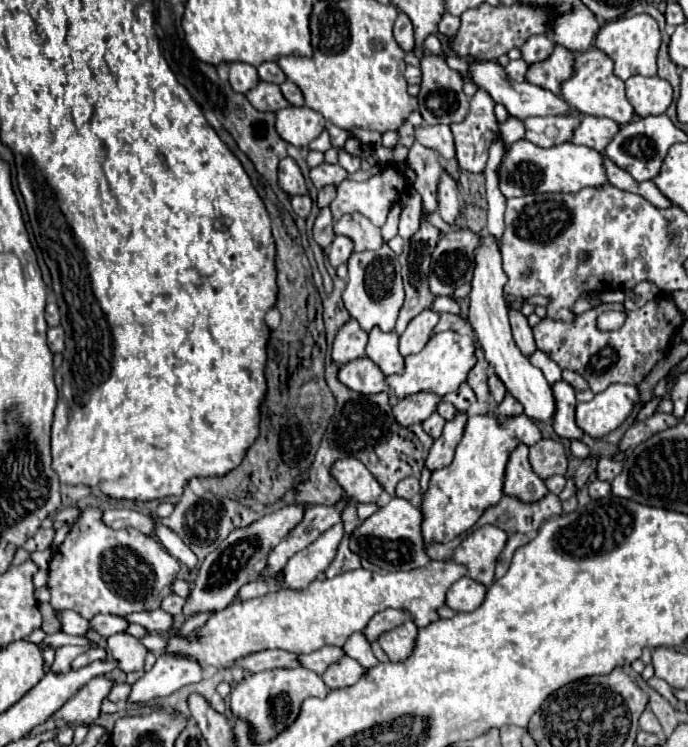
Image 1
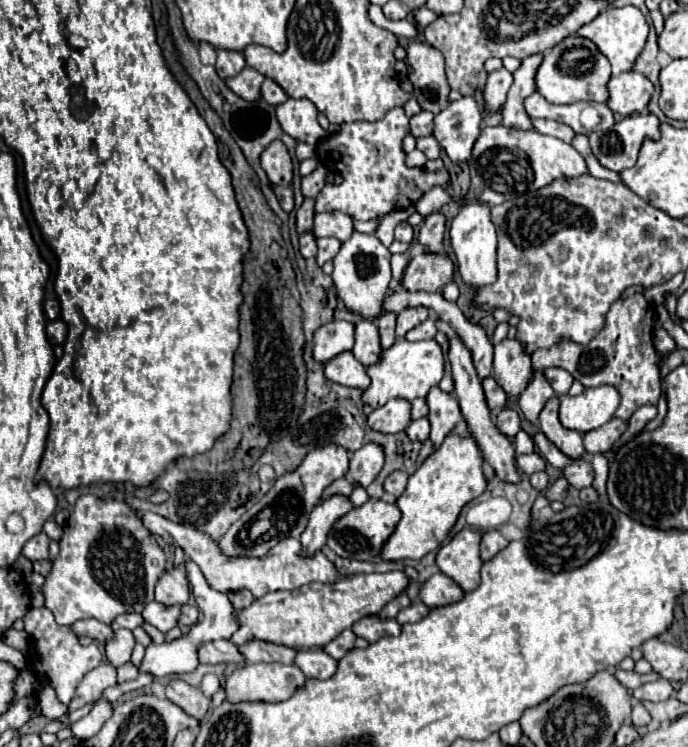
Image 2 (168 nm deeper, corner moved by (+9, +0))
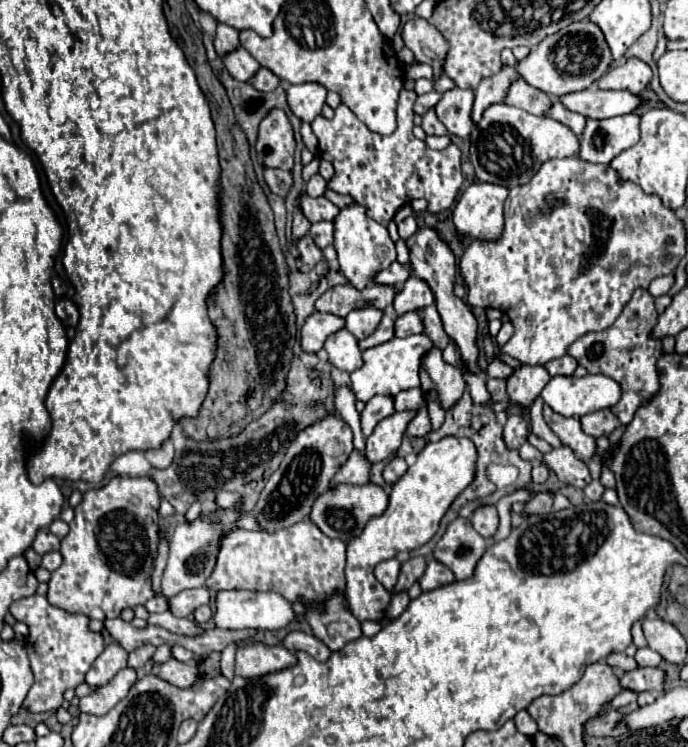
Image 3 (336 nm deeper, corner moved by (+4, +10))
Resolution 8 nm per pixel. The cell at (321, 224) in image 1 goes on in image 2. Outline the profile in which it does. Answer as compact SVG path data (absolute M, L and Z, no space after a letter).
M312 231L302 233L300 235L300 253L302 253L302 257L304 259L316 257L316 251L318 251L318 247L316 247L316 237L312 235Z

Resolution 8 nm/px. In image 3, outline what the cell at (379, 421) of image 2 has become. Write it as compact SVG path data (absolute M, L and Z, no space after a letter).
M377 395L371 401L365 403L365 409L361 411L361 431L365 437L371 435L371 431L375 429L375 425L389 417L389 413L395 413L393 409L393 399L385 397L385 395Z

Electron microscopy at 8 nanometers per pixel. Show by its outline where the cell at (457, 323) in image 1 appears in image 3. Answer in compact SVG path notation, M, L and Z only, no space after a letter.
M415 311L399 315L395 319L395 337L407 337L407 335L413 335L413 333L423 333L423 331L425 331L423 321Z

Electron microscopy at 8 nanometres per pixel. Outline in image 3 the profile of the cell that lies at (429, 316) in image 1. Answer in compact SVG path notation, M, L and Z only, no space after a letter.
M411 275L403 283L403 287L395 293L395 299L393 299L393 307L395 307L397 315L409 313L409 311L419 311L433 303L435 303L435 297L433 297L431 287L415 275Z

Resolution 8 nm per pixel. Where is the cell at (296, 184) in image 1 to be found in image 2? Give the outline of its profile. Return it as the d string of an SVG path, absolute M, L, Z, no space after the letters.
M282 141L270 143L264 149L264 155L260 159L262 159L262 169L266 171L272 185L280 185L280 187L290 185L290 181L292 181L292 161L290 161L290 155L288 155Z

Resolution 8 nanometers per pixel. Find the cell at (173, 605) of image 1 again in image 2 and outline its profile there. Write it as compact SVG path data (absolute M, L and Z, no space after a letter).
M184 563L178 569L166 571L160 577L156 585L156 601L168 607L188 601L188 579L184 575Z

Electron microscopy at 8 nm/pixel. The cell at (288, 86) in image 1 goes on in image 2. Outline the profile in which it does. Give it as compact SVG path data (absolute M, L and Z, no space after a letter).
M264 79L264 83L262 83L262 99L266 101L266 103L270 103L270 105L280 105L280 103L284 103L286 99L288 99L288 95L286 95L286 91L276 83L276 81L272 81L272 79Z

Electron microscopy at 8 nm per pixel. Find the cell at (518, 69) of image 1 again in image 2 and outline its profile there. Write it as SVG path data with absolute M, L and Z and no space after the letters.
M498 69L498 71L492 71L488 75L488 81L484 85L484 103L488 109L500 109L504 105L504 99L506 99L506 93L512 85L512 73L508 69Z

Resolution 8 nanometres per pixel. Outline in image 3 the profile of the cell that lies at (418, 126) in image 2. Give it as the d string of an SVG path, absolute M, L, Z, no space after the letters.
M429 91L429 93L425 93L425 95L419 95L417 101L415 101L415 113L417 113L417 115L423 115L427 109L435 107L439 99L441 99L441 95L439 95L437 91Z

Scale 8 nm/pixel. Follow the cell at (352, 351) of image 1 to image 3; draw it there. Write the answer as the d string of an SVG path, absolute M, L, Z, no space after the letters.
M317 311L311 313L301 327L301 349L305 353L317 353L323 347L325 339L341 327L345 327L345 321L341 317Z

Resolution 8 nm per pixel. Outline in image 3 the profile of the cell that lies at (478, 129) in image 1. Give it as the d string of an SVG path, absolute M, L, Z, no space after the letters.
M451 89L445 91L441 101L437 103L437 117L447 127L451 135L469 137L473 129L471 121L471 107L473 107L473 91L471 89Z

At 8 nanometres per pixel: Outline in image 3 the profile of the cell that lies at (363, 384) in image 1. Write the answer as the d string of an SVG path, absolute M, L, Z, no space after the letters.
M345 327L327 337L325 351L329 353L329 361L343 371L351 373L361 367L361 349L357 349L357 339Z

